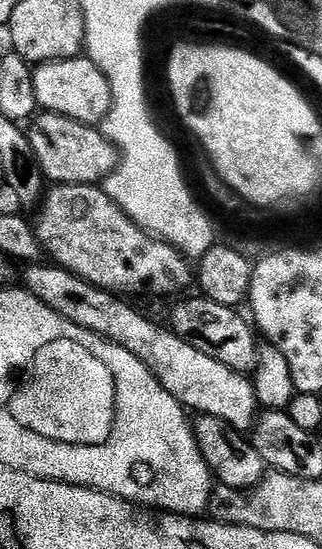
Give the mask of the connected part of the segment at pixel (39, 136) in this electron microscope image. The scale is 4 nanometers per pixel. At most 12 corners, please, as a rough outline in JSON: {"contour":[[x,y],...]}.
{"contour":[[55,113],[28,136],[50,183],[98,185],[120,164],[95,126]]}

